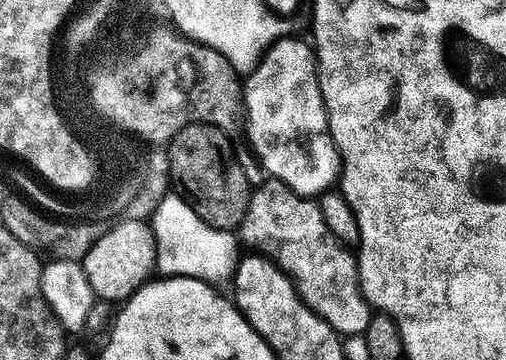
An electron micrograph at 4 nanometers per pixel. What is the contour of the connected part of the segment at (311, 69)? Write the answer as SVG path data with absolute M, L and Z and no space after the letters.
M278 38L257 68L248 72L243 83L243 115L247 120L247 131L249 127L248 146L264 174L286 183L297 195L320 197L338 182L341 158L337 156L337 147L329 132L329 118L317 80L317 53L306 40L305 43L301 39Z

